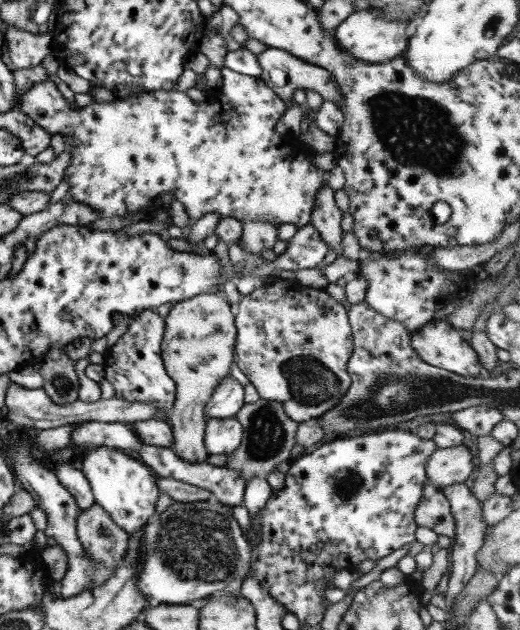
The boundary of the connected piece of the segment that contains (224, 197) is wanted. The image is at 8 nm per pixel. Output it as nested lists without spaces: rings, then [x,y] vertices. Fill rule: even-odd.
[[[222,69],[221,82],[217,89],[205,90],[205,101],[194,104],[185,93],[176,89],[164,91],[140,91],[135,95],[128,95],[124,98],[112,99],[110,103],[95,103],[94,101],[86,107],[84,111],[75,111],[75,106],[70,106],[56,89],[54,82],[46,79],[30,84],[28,89],[22,91],[18,109],[28,118],[32,119],[36,125],[43,127],[48,134],[62,134],[65,145],[71,149],[71,158],[68,167],[63,171],[62,180],[68,184],[68,194],[74,198],[76,203],[88,205],[94,213],[98,213],[98,219],[109,217],[133,217],[136,213],[155,211],[154,201],[164,193],[170,193],[172,198],[177,199],[182,206],[189,220],[196,221],[202,215],[214,213],[218,219],[228,217],[236,221],[246,223],[246,221],[259,221],[260,223],[272,223],[272,225],[290,224],[297,229],[310,224],[310,215],[314,207],[314,198],[318,193],[318,187],[322,185],[322,180],[327,180],[328,173],[312,164],[312,148],[306,146],[299,137],[289,137],[279,135],[274,131],[274,125],[280,115],[285,112],[288,106],[262,81],[259,77],[236,74],[235,71]]]

